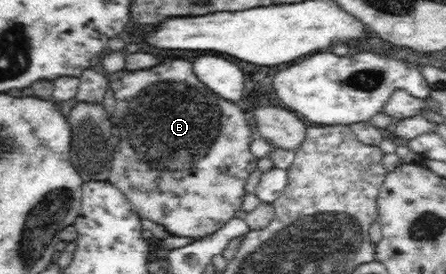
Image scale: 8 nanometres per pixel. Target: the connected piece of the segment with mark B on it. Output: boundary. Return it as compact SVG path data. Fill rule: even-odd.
M174 59L170 63L160 63L151 69L142 69L142 71L128 71L126 69L107 75L109 85L114 91L114 112L117 117L116 125L119 130L119 140L117 145L113 145L113 157L111 159L111 170L108 181L115 185L129 202L133 205L136 214L141 219L148 219L154 224L164 226L166 231L174 236L203 238L206 235L218 231L220 227L236 218L240 211L240 202L246 195L244 185L248 175L256 168L257 158L250 155L250 129L246 123L246 112L241 104L231 102L221 98L211 89L208 89L203 83L200 83L198 77L192 71L192 63L184 59Z

